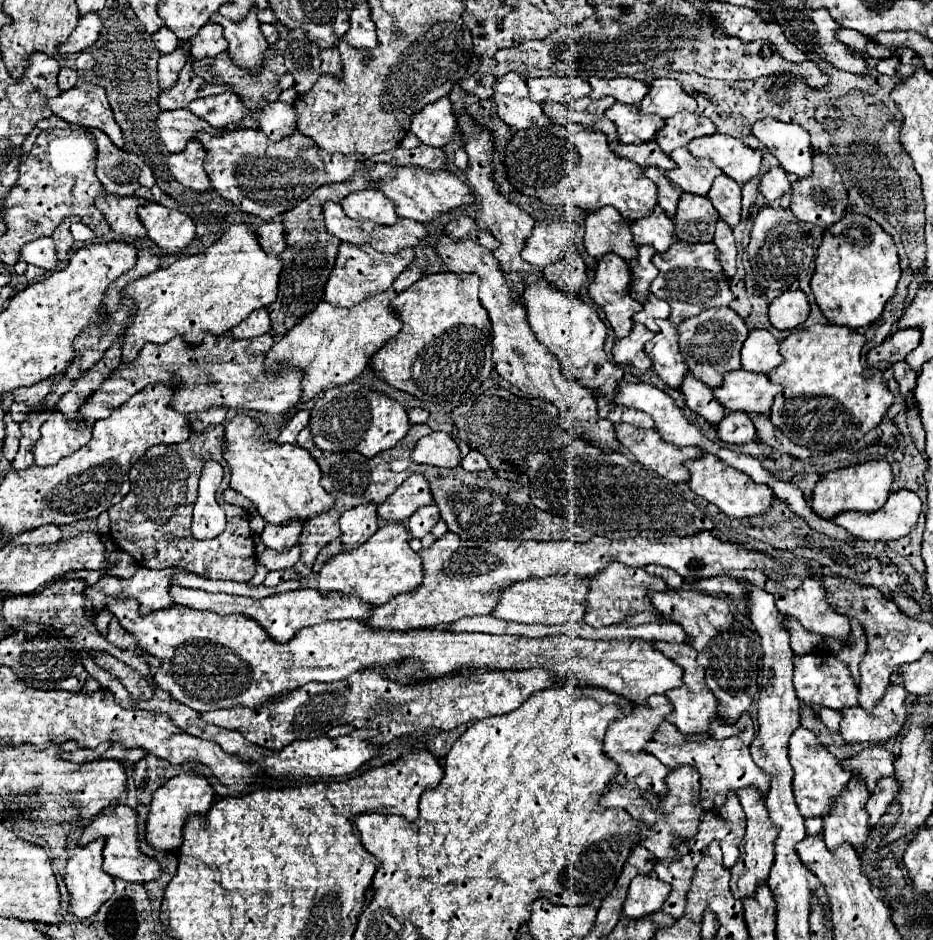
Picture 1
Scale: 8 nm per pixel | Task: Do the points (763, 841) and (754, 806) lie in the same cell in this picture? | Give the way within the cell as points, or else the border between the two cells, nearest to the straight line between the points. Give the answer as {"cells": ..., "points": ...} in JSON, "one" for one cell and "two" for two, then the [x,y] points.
{"cells":"one","points":[[761,824]]}

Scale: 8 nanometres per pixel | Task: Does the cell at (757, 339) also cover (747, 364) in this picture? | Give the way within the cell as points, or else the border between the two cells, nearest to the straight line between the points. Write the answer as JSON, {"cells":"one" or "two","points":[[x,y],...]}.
{"cells":"one","points":[[751,352]]}

